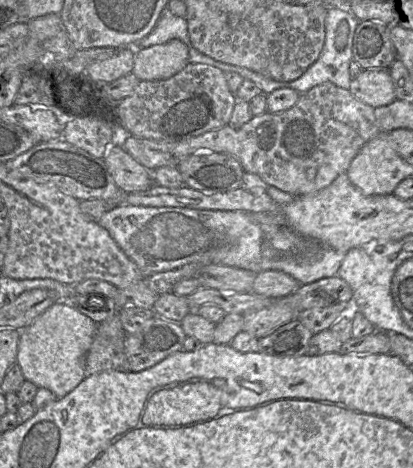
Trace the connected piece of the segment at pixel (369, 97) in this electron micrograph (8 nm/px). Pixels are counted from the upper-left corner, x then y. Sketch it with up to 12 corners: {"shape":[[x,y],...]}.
{"shape":[[387,69],[363,70],[348,90],[373,108],[396,100]]}

